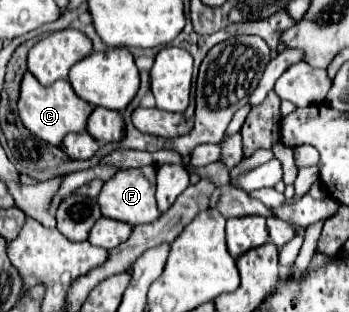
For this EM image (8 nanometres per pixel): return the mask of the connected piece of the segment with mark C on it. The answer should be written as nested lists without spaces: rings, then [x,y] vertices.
[[[30,72],[24,74],[22,88],[20,88],[20,100],[18,100],[18,114],[24,122],[24,126],[34,136],[42,138],[44,142],[50,142],[52,146],[58,146],[66,134],[84,132],[92,110],[94,110],[94,106],[84,102],[82,98],[78,98],[68,80],[58,80],[52,86],[44,88]]]

